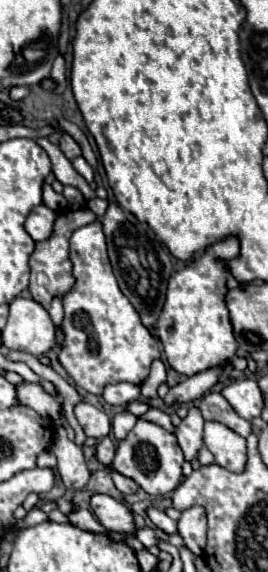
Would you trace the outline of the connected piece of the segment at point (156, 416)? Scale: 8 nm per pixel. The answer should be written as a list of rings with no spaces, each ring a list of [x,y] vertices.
[[[153,408],[153,410],[149,410],[149,412],[147,412],[145,416],[141,416],[141,418],[149,420],[149,422],[153,422],[153,424],[157,424],[157,426],[165,428],[165,430],[169,430],[171,434],[175,432],[175,426],[171,424],[171,418],[169,418],[169,414],[167,414],[167,412],[163,412],[163,410],[157,410],[157,408]]]

